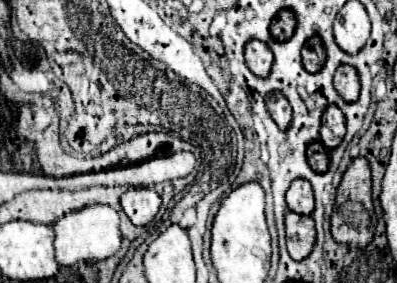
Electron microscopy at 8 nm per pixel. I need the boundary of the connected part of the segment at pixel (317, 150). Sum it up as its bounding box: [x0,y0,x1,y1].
[306,142,330,174]

